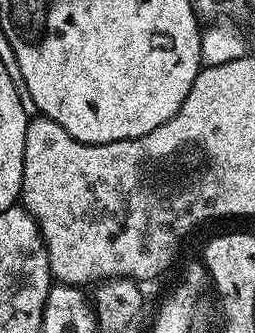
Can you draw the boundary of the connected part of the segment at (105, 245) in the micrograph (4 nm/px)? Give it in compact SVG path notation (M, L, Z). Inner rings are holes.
M43 115L37 118L37 121L36 118L29 120L26 131L22 201L39 220L40 232L48 246L48 265L53 278L65 285L82 287L86 281L93 282L98 278L128 277L145 283L158 276L171 263L172 255L178 249L178 245L172 243L172 233L168 233L168 237L156 237L156 245L144 245L144 241L136 241L136 245L120 245L120 241L112 241L112 233L120 233L120 225L116 225L116 217L108 213L108 205L120 205L120 201L92 201L92 181L76 181L76 177L92 177L92 169L100 173L100 157L108 161L108 157L120 157L120 153L116 153L116 149L100 149L97 145L80 149L82 142L74 140L58 123Z

